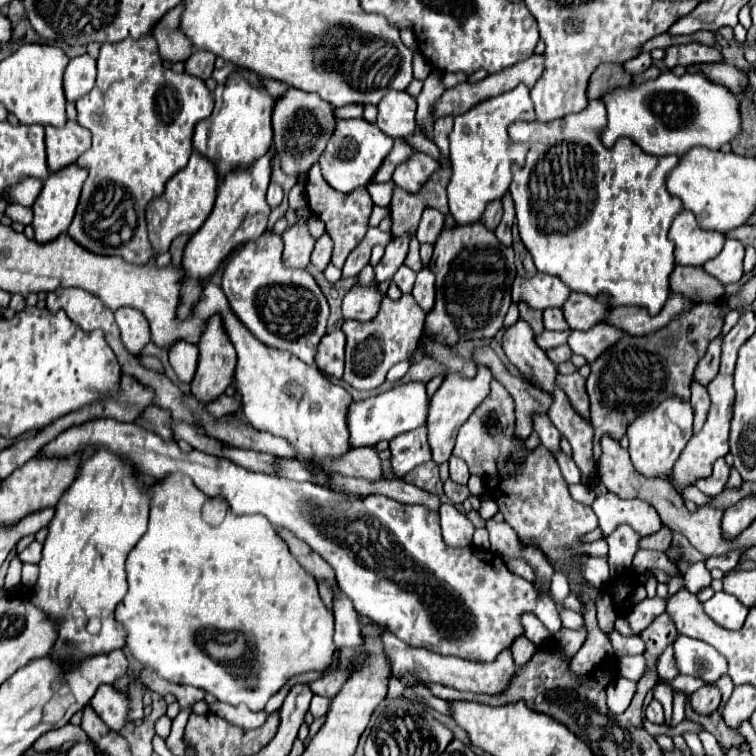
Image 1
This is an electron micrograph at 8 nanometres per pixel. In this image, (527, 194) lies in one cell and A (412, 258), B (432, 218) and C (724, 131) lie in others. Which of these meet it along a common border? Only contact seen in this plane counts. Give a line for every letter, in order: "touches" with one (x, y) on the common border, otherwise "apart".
A: apart
B: apart
C: touches (627, 137)

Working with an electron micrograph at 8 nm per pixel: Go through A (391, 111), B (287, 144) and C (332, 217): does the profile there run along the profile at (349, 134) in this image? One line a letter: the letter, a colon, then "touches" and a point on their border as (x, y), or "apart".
A: touches (384, 131)
B: touches (328, 140)
C: touches (332, 186)

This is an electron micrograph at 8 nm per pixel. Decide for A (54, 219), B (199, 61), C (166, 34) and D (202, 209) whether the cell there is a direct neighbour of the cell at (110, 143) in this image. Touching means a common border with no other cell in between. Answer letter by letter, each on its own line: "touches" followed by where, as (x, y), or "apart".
A: touches (80, 193)
B: touches (194, 75)
C: touches (157, 47)
D: touches (169, 179)

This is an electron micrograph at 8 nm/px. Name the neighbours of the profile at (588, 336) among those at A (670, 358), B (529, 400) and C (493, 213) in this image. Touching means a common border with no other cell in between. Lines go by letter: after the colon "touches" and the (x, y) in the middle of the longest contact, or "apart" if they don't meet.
A: touches (608, 348)
B: apart
C: apart

